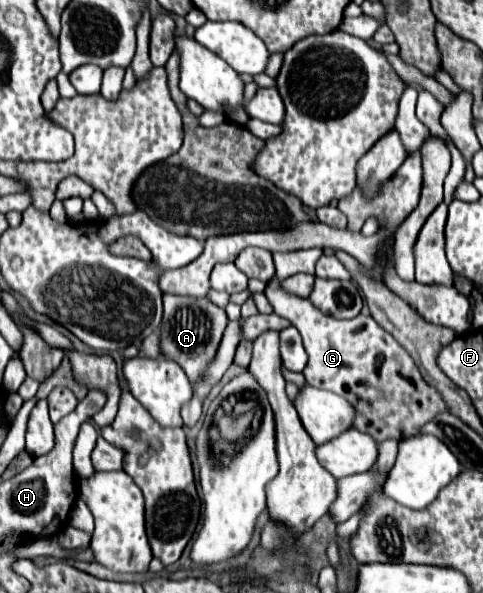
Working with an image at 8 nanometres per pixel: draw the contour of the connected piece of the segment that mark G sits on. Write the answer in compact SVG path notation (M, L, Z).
M276 275L266 283L264 293L274 313L288 319L302 335L308 353L308 365L302 373L308 385L342 395L356 409L354 427L358 431L372 435L376 441L406 439L414 437L436 413L448 411L440 393L422 379L406 349L370 315L360 313L350 321L332 319L332 315L324 315L312 307L310 299L300 299L284 291L282 279Z

